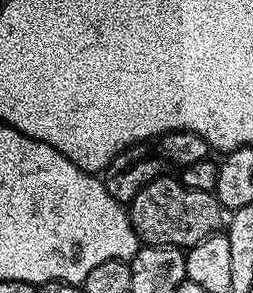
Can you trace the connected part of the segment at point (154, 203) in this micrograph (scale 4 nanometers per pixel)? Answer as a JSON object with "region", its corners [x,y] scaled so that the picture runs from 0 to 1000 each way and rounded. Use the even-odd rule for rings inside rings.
{"region":[[[632,597],[589,631],[569,635],[510,696],[510,754],[545,819],[589,840],[660,836],[743,850],[854,799],[885,765],[877,700],[838,655],[739,652],[704,608]]]}

